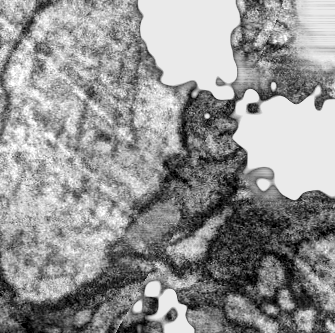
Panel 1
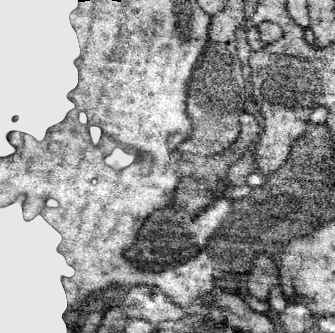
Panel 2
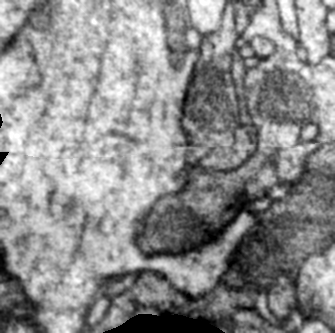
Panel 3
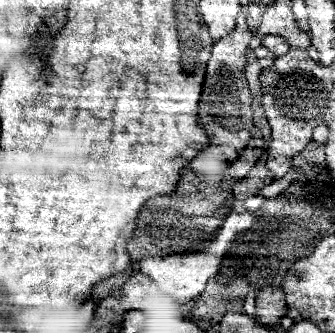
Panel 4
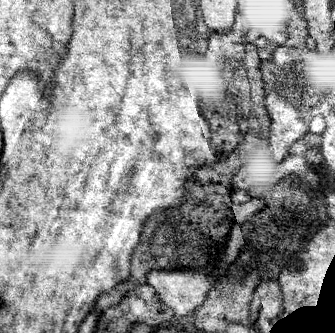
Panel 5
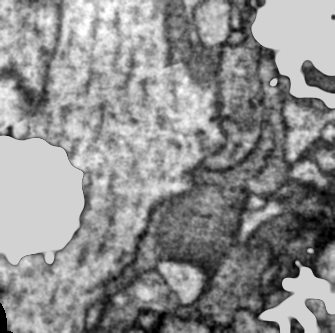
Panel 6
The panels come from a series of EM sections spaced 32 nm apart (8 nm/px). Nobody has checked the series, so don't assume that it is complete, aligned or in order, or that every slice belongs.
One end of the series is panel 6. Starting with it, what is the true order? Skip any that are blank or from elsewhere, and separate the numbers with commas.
6, 5, 4, 3, 2, 1

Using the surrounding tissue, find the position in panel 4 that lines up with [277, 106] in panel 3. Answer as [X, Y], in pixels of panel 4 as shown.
[289, 105]

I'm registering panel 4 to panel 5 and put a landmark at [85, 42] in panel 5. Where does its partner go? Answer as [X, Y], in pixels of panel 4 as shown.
[82, 32]

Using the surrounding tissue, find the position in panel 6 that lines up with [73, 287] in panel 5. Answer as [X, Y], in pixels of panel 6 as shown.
[80, 273]

